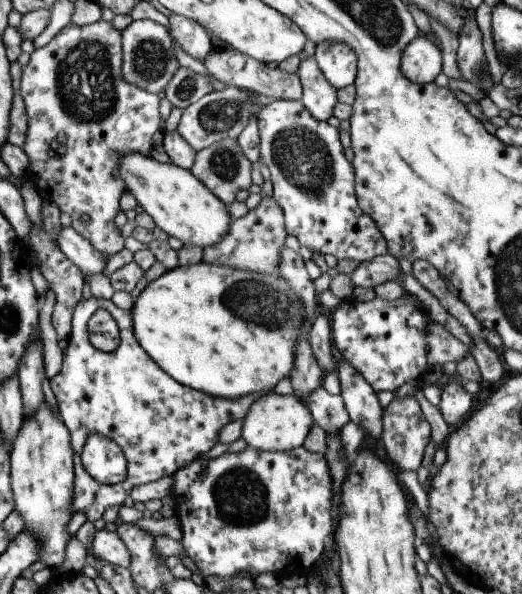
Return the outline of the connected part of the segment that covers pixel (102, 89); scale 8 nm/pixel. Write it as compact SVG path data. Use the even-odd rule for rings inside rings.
M98 19L96 22L74 26L72 23L68 23L62 27L62 30L58 34L54 35L54 38L39 49L34 49L29 54L29 60L25 66L21 69L20 85L16 90L16 94L23 100L24 108L26 109L27 116L27 129L25 132L24 143L21 149L29 160L29 174L36 176L36 182L38 186L38 193L41 198L45 198L46 201L50 201L55 204L60 212L68 213L71 221L70 226L78 233L82 238L85 238L101 255L106 259L109 259L116 252L120 252L124 247L124 240L120 235L120 231L114 225L114 216L118 214L118 199L124 192L124 183L118 176L118 161L120 157L124 157L126 153L140 153L142 156L149 156L152 143L152 133L159 130L161 121L158 117L158 102L160 98L157 95L139 89L133 84L127 83L121 75L121 31L112 26L112 23L106 22L104 19ZM82 216L88 216L88 222L82 222Z

